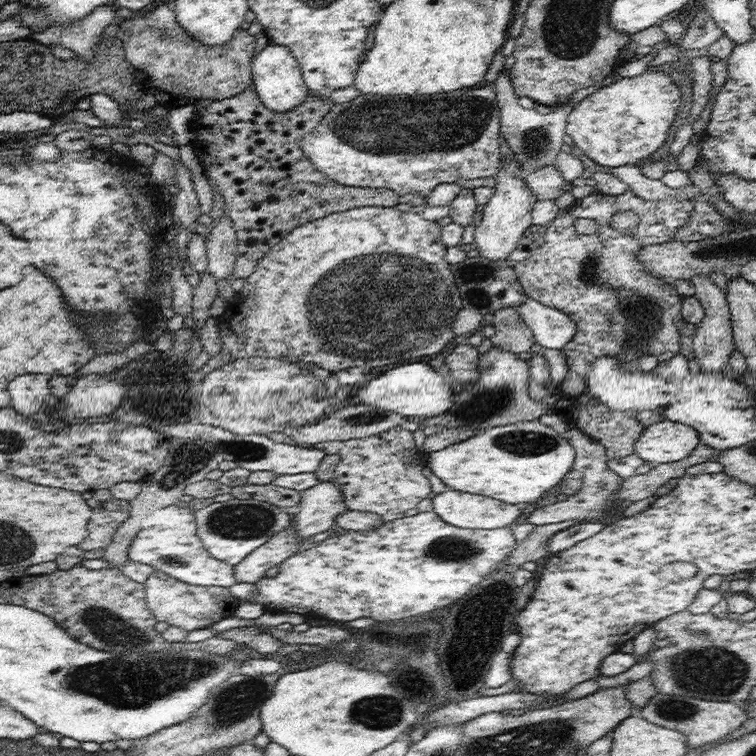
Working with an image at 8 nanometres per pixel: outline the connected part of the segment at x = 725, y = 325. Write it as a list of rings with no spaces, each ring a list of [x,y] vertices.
[[[698,275],[691,280],[694,284],[695,297],[704,307],[704,318],[698,323],[698,329],[692,338],[692,344],[696,359],[700,363],[701,373],[720,373],[723,372],[733,350],[735,342],[733,339],[733,330],[731,325],[731,314],[724,292],[718,288],[718,285],[706,275]]]

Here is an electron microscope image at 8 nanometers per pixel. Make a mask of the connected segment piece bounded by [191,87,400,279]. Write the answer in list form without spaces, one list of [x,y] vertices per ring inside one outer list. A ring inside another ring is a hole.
[[[248,87],[236,96],[211,102],[202,114],[194,116],[191,120],[194,132],[198,136],[191,145],[200,156],[200,162],[210,184],[216,186],[224,198],[224,210],[232,219],[237,234],[233,278],[248,278],[268,250],[300,225],[358,207],[395,207],[398,204],[400,195],[397,192],[390,189],[341,185],[321,173],[304,156],[301,138],[316,130],[334,105],[335,102],[330,97],[318,97],[311,93],[296,108],[277,113],[260,100],[254,87]]]

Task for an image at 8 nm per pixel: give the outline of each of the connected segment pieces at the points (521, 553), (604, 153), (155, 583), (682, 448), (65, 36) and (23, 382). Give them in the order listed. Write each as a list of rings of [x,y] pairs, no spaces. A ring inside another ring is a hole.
[[[575,518],[574,520],[564,520],[554,524],[537,525],[524,542],[514,547],[514,550],[506,558],[504,565],[509,563],[520,566],[524,562],[534,562],[544,558],[545,555],[549,554],[550,537],[578,522],[580,520]]]
[[[648,69],[637,77],[625,77],[611,85],[602,86],[576,104],[567,116],[566,134],[572,137],[575,146],[599,165],[612,169],[617,166],[637,165],[652,157],[653,152],[668,138],[668,128],[679,112],[681,98],[680,87],[669,75]]]
[[[153,569],[144,583],[147,607],[160,622],[183,628],[188,632],[206,628],[214,622],[235,614],[241,603],[229,588],[221,586],[196,586],[176,580],[165,572]]]
[[[667,419],[648,426],[635,442],[635,453],[652,464],[680,461],[699,445],[694,428]]]
[[[114,4],[97,6],[82,20],[65,25],[52,25],[43,31],[32,33],[31,38],[40,45],[64,46],[86,60],[93,55],[98,37],[104,29],[118,21]]]
[[[22,374],[8,384],[10,405],[24,417],[45,413],[46,398],[52,394],[50,391],[50,378],[46,374]]]

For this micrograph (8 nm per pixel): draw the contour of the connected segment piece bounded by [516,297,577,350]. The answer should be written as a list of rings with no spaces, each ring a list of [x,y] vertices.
[[[528,297],[516,310],[533,332],[535,342],[544,348],[564,348],[576,334],[576,323],[567,314],[533,298]]]

